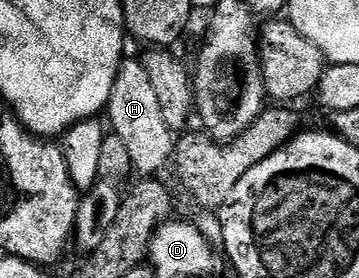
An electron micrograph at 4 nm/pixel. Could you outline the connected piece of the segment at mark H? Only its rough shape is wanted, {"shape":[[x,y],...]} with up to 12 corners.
{"shape":[[125,58],[106,119],[141,176],[175,154],[141,60]]}

